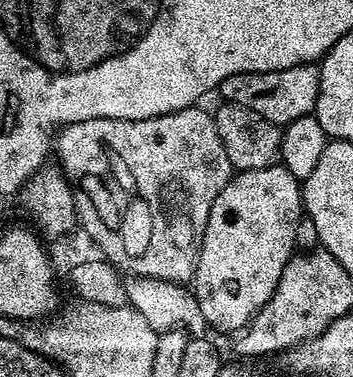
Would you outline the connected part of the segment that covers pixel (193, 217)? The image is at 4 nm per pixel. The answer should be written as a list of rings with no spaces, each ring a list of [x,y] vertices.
[[[201,106],[192,108],[184,108],[178,112],[171,114],[163,114],[155,118],[147,118],[146,120],[112,120],[111,118],[95,118],[87,122],[75,122],[74,124],[64,125],[60,129],[61,137],[56,137],[55,152],[57,148],[57,156],[61,161],[59,168],[65,173],[68,168],[73,170],[73,164],[93,164],[91,158],[99,152],[107,154],[107,158],[111,156],[117,162],[125,164],[125,261],[123,261],[123,269],[127,270],[130,277],[146,276],[147,278],[159,278],[166,280],[172,284],[184,285],[186,282],[192,281],[195,270],[197,269],[197,259],[199,258],[199,250],[203,242],[203,234],[207,230],[207,218],[211,214],[211,206],[215,202],[215,198],[219,198],[219,194],[223,190],[223,186],[227,186],[229,181],[235,175],[235,169],[231,166],[231,162],[227,158],[227,150],[223,150],[223,142],[219,142],[219,130],[215,130],[215,122],[212,115],[207,111],[204,112]]]

